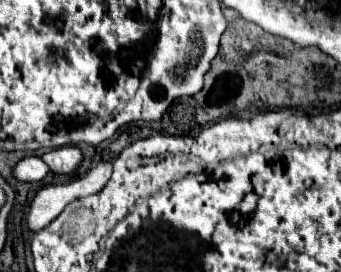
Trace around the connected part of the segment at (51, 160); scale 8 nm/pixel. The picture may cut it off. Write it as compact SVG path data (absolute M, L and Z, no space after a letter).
M59 147L55 151L49 151L41 157L47 167L53 171L53 173L63 173L63 175L69 175L77 163L81 161L81 151L77 147Z

